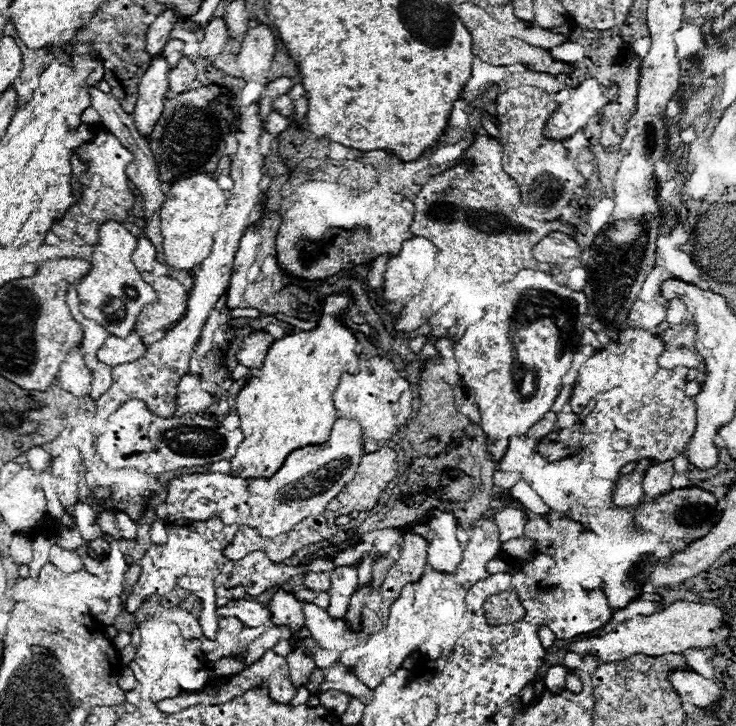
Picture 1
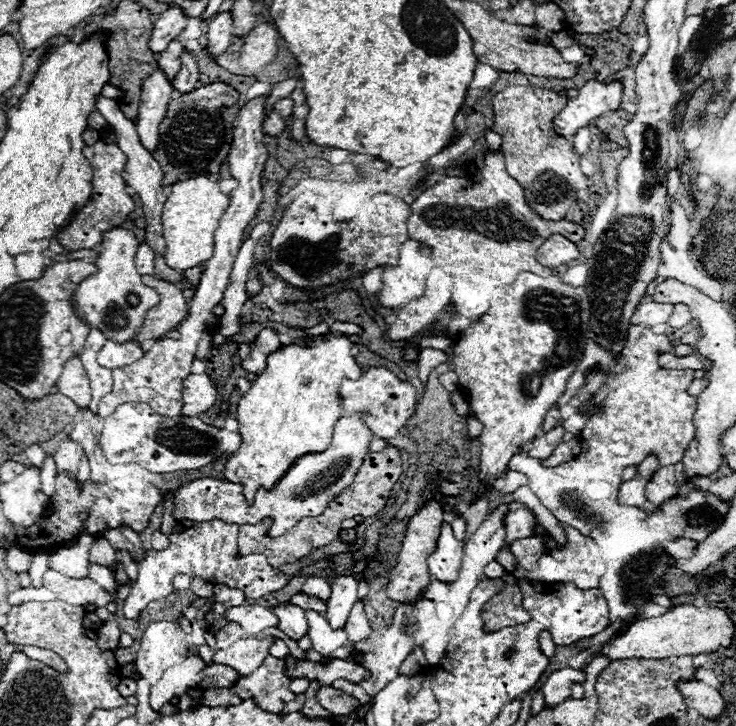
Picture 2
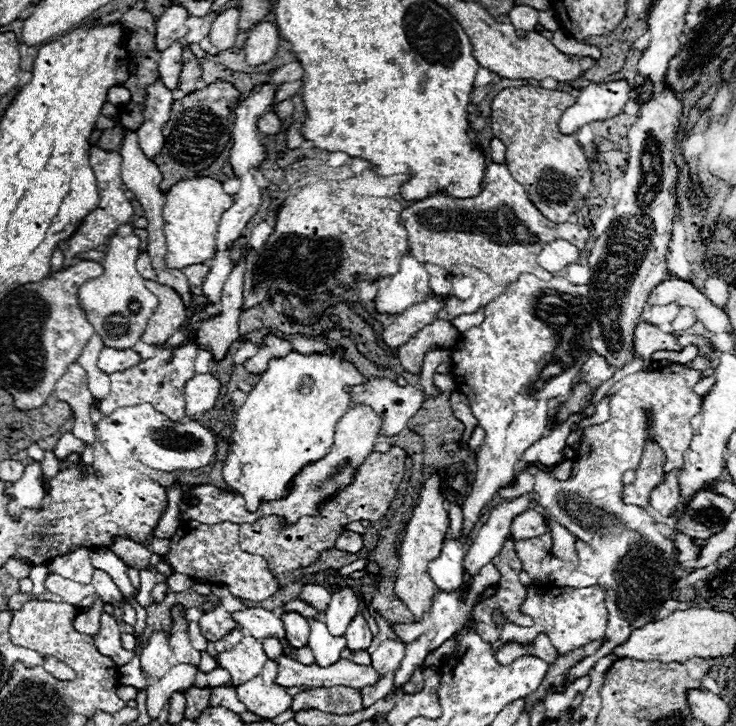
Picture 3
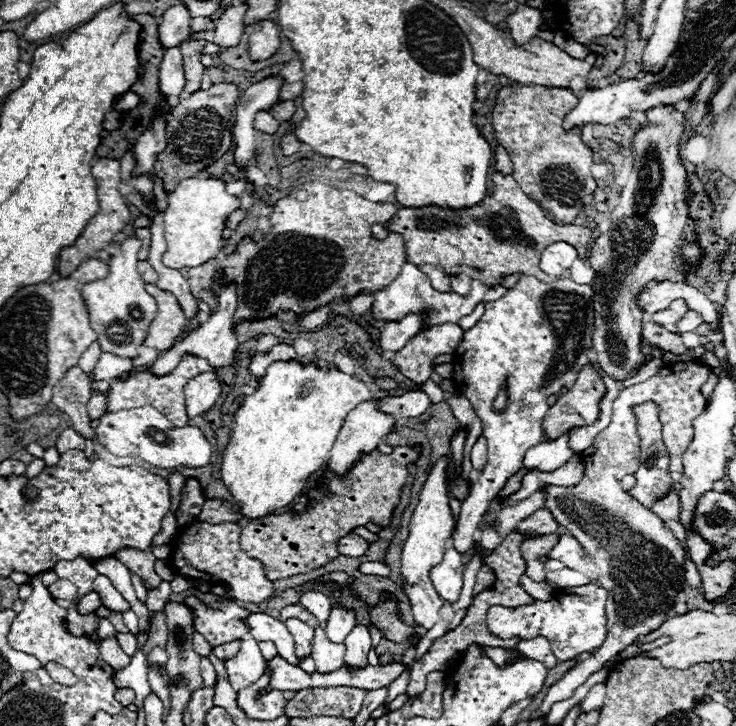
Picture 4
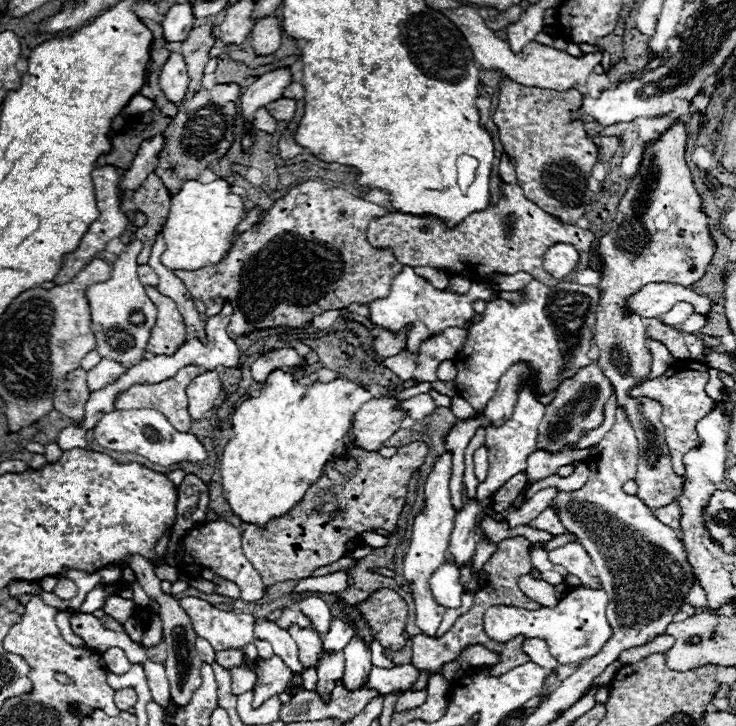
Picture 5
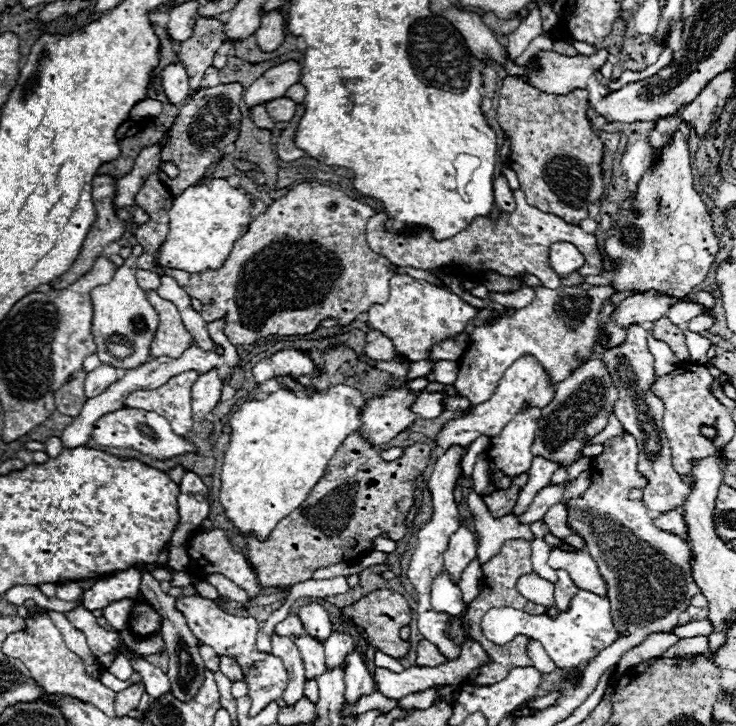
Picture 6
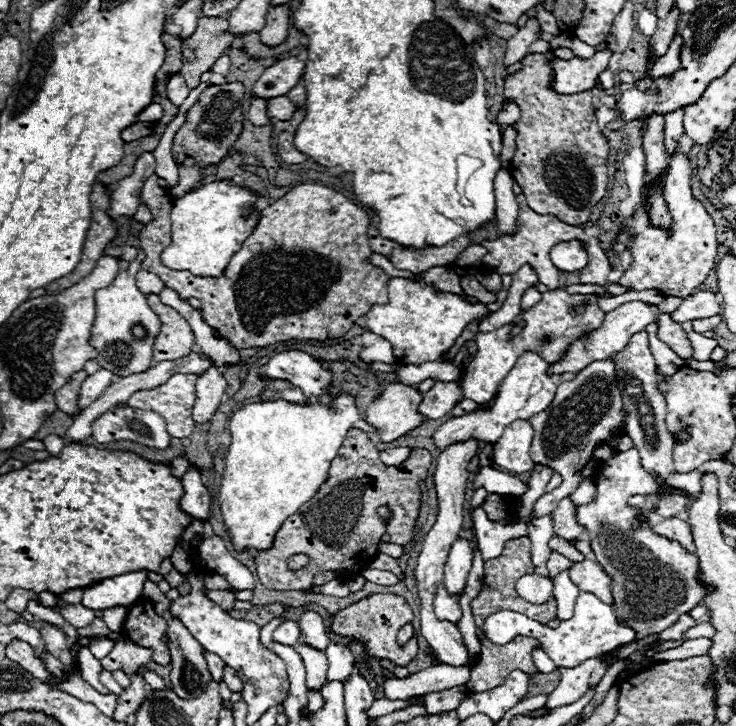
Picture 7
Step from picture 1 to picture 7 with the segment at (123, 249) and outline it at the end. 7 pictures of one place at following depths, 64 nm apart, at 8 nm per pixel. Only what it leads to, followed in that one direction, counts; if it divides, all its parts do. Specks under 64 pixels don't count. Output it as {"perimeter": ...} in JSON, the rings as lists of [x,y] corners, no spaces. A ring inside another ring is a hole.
{"perimeter":[[[138,248],[138,254],[128,264],[128,270],[120,270],[108,288],[100,288],[94,294],[96,318],[94,318],[90,342],[98,350],[96,362],[100,368],[106,368],[120,376],[144,372],[154,362],[152,360],[152,342],[156,340],[156,334],[160,332],[160,318],[148,306],[146,294],[142,294],[138,290],[135,279],[144,256],[146,256],[144,250]]]}

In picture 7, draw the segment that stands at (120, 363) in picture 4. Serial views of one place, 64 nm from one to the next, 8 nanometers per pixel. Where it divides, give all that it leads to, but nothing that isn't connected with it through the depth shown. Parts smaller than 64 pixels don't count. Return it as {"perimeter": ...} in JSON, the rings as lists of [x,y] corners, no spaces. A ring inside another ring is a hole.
{"perimeter":[[[104,368],[88,376],[80,388],[80,410],[84,410],[90,402],[94,402],[112,384],[112,380],[114,380],[114,374]]]}

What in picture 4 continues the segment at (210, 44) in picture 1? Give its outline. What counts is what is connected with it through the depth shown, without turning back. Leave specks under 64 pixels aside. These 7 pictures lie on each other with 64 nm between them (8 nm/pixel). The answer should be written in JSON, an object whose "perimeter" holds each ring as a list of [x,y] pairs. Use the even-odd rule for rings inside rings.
{"perimeter":[[[246,4],[240,6],[232,6],[228,8],[216,22],[214,26],[214,44],[222,46],[222,48],[230,48],[236,46],[244,34],[244,24],[242,18],[246,14]]]}

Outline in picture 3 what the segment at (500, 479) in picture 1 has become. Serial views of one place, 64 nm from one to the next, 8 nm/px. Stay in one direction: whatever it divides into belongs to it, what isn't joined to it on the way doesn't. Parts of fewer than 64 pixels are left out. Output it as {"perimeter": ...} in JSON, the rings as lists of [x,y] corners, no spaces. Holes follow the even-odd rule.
{"perimeter":[[[518,472],[518,474],[514,476],[514,482],[510,482],[508,486],[504,486],[498,494],[504,496],[504,498],[518,498],[518,496],[522,496],[524,492],[526,492],[526,494],[532,492],[532,484],[534,484],[534,480],[532,480],[530,474]]]}

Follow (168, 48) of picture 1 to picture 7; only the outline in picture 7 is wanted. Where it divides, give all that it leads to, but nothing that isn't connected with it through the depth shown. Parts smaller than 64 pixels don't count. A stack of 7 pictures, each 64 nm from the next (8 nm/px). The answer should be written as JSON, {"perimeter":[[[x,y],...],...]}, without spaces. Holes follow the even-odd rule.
{"perimeter":[[[178,72],[178,74],[172,74],[172,76],[168,78],[166,94],[168,94],[168,100],[170,100],[174,106],[180,106],[180,104],[186,100],[188,92],[190,92],[190,88],[186,86],[186,82],[184,82],[184,78],[182,78],[180,72]]]}

